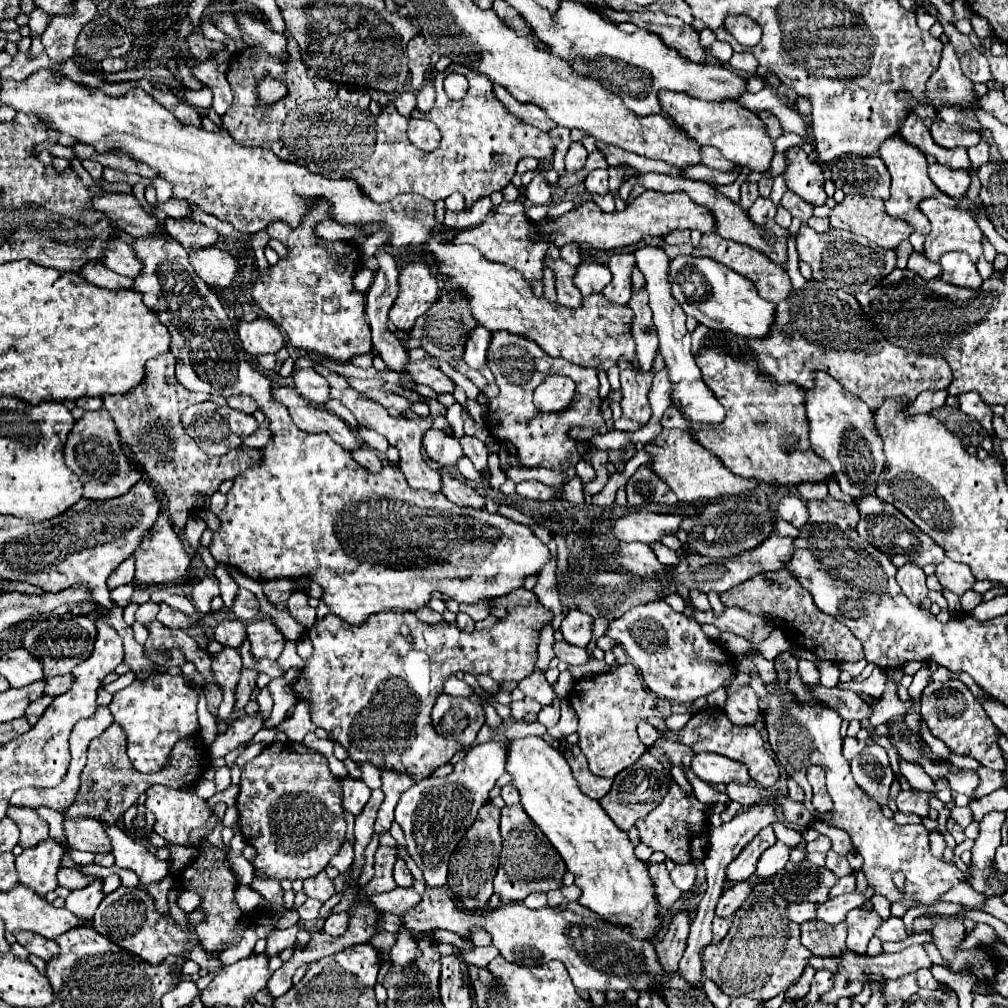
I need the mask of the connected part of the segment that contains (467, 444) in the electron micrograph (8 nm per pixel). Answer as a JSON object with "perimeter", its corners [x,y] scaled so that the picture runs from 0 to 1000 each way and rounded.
{"perimeter":[[[461,433],[457,435],[457,442],[459,442],[459,448],[461,452],[469,458],[471,466],[477,468],[477,474],[479,474],[479,480],[485,480],[485,474],[487,474],[487,468],[485,468],[485,462],[483,462],[483,444],[481,440],[471,435],[471,433]]]}

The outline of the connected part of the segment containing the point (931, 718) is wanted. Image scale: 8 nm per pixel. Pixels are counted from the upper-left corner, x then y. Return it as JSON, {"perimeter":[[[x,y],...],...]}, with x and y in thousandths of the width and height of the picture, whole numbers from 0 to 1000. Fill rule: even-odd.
{"perimeter":[[[920,683],[918,687],[916,687],[916,694],[914,694],[914,708],[916,708],[916,712],[918,712],[918,716],[920,716],[920,720],[922,720],[922,724],[924,724],[924,728],[928,730],[928,732],[932,732],[932,734],[936,734],[938,736],[938,740],[945,746],[945,748],[951,748],[951,750],[963,750],[963,752],[967,752],[969,756],[973,756],[975,760],[979,760],[979,762],[983,762],[983,764],[997,764],[997,756],[995,756],[995,746],[993,746],[993,742],[991,742],[991,738],[989,738],[989,734],[991,734],[991,730],[993,730],[993,726],[987,722],[987,718],[983,716],[983,712],[979,710],[979,706],[977,706],[977,702],[975,702],[975,698],[963,688],[963,690],[959,690],[959,694],[957,694],[957,690],[953,688],[953,692],[949,692],[949,694],[955,694],[955,696],[941,696],[941,700],[945,702],[945,700],[955,700],[955,704],[949,704],[949,706],[955,706],[955,708],[943,708],[941,712],[938,712],[934,706],[936,706],[936,700],[939,698],[938,696],[938,688],[936,687],[928,687],[926,688],[926,683]]]}

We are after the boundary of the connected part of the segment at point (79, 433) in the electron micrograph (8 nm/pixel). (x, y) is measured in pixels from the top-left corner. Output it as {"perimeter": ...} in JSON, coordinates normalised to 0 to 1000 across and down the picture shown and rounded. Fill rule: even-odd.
{"perimeter":[[[104,405],[96,409],[84,409],[82,415],[74,419],[64,440],[64,460],[78,472],[84,486],[82,492],[88,496],[118,494],[126,490],[142,472],[140,466],[120,446],[114,419]]]}

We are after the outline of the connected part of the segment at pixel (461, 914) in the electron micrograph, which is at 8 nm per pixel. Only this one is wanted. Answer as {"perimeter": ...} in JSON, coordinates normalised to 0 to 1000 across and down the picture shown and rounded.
{"perimeter":[[[443,879],[424,881],[420,885],[418,895],[414,899],[410,899],[408,903],[404,903],[402,907],[398,907],[400,917],[406,923],[414,923],[414,925],[439,921],[439,923],[455,927],[457,931],[463,931],[463,921],[467,921],[469,917],[477,919],[479,917],[477,907],[453,903],[447,897],[447,889],[441,881]]]}

